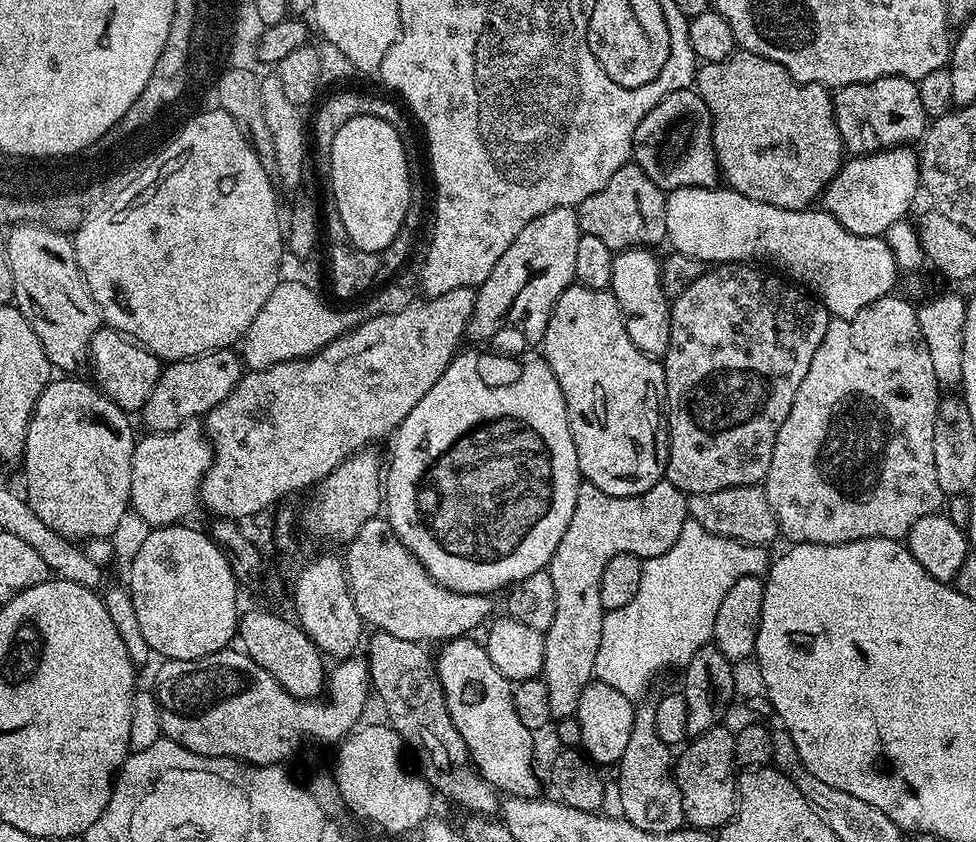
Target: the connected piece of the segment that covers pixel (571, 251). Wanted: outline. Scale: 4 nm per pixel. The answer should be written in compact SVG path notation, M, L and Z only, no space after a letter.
M555 208L530 222L530 226L522 229L522 234L510 242L510 250L498 258L494 270L476 288L476 305L472 311L472 317L468 323L467 335L476 340L488 340L504 324L504 319L512 312L516 319L516 328L529 340L530 343L539 345L546 334L546 326L550 322L550 314L562 298L562 294L576 279L574 274L574 262L578 258L578 238L582 235L580 230L580 219L576 216L576 208Z

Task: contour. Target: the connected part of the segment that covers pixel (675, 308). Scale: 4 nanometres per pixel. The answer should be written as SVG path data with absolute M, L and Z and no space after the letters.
M748 262L709 267L670 304L670 346L662 357L668 425L666 479L687 494L706 494L768 479L778 430L794 406L794 394L810 370L814 350L826 338L830 313L823 303L795 283L759 270Z

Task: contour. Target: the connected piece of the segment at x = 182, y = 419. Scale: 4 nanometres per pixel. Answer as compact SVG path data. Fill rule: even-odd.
M219 348L213 352L204 352L200 356L195 356L189 360L171 361L161 371L160 383L156 385L156 389L150 394L150 398L144 404L142 409L142 417L144 416L144 424L149 433L154 432L172 432L176 428L182 427L183 424L195 421L197 418L207 417L210 410L214 410L214 406L218 406L230 394L230 390L234 390L234 386L239 382L242 375L242 360L239 355L235 356L232 348Z

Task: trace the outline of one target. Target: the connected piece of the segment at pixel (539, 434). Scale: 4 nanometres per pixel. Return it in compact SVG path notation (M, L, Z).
M464 352L457 354L446 366L442 378L426 390L422 402L406 414L406 418L391 437L392 461L386 464L386 519L398 534L398 538L410 550L418 562L438 581L455 592L462 594L496 594L496 591L507 590L522 578L530 578L530 574L545 571L552 561L554 550L566 533L567 524L574 512L575 499L582 481L578 454L574 450L574 438L568 425L568 411L562 394L562 386L558 386L558 378L544 361L543 355L524 356L515 360L512 356L495 356L492 352Z

